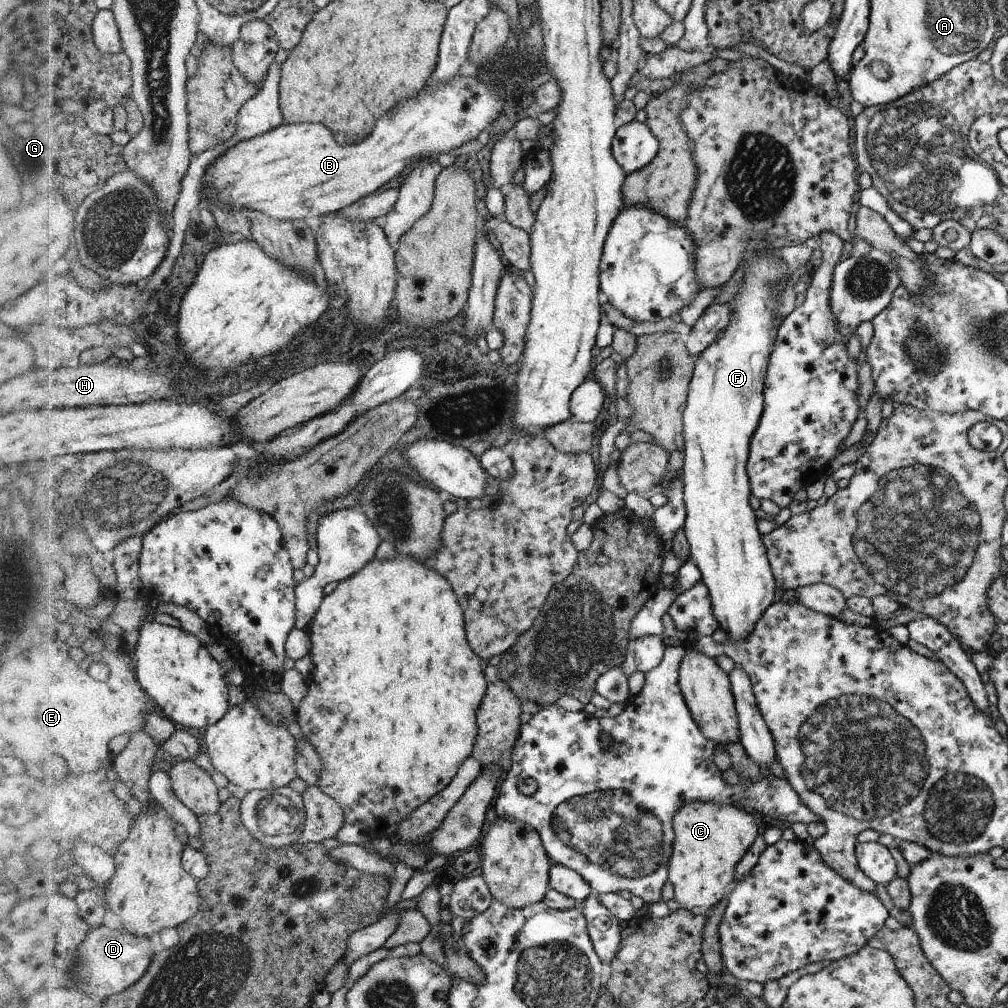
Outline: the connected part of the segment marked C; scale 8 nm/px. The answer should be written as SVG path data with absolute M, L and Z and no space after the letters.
M690 801L687 802L674 816L674 850L671 852L670 867L668 867L668 880L674 886L675 899L678 904L680 904L682 909L700 908L700 906L706 906L706 908L711 909L717 902L724 899L724 888L728 886L728 883L735 880L735 868L738 866L738 862L742 862L743 856L747 854L750 850L752 843L758 838L758 824L754 822L753 814L750 814L750 810L746 808L736 808L736 806L726 806L726 804L712 802L702 802L702 801Z

